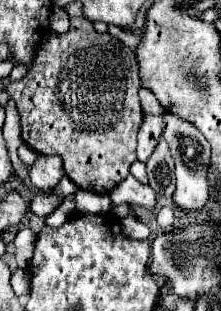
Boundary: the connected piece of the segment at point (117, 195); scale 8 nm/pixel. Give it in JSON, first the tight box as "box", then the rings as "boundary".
{"box":[110,175,158,209],"boundary":[[[128,175],[120,185],[116,185],[116,189],[110,191],[110,199],[112,199],[112,207],[120,203],[128,203],[128,205],[140,205],[146,209],[154,209],[158,201],[158,193],[150,189],[150,185],[144,185],[136,181],[132,175]]]}

